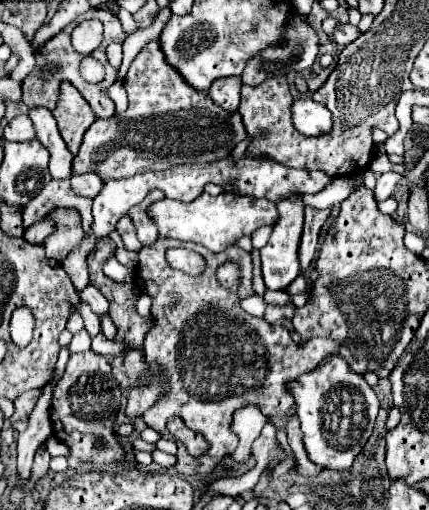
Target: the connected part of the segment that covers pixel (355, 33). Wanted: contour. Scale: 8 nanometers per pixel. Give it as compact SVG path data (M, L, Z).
M339 23L337 27L335 27L335 31L331 33L331 39L335 41L335 43L339 43L339 45L349 45L351 41L355 41L359 37L359 29L357 27L353 27L353 25L343 25L343 23Z

